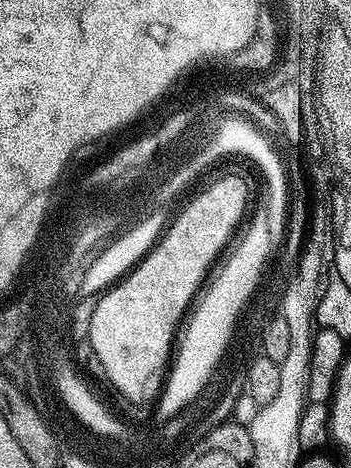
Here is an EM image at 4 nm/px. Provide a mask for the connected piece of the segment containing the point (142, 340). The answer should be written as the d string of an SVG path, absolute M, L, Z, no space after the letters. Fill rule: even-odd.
M230 173L230 180L224 181L218 177L213 183L197 191L193 199L186 201L187 209L181 214L181 222L169 230L169 238L161 242L161 250L121 286L121 290L113 290L105 302L95 312L89 323L89 343L99 360L103 364L103 372L109 378L108 385L118 390L123 397L135 405L144 402L152 403L160 395L163 383L167 377L167 367L171 362L171 351L175 346L175 335L179 330L179 323L186 317L187 311L197 293L206 281L205 273L213 261L222 257L223 251L230 245L237 225L245 214L245 205L251 197L251 186L236 173Z

